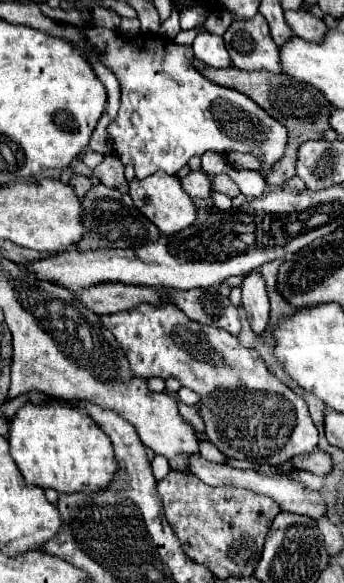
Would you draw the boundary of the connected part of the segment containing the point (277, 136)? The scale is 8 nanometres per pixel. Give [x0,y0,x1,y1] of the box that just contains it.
[85,26,287,178]

